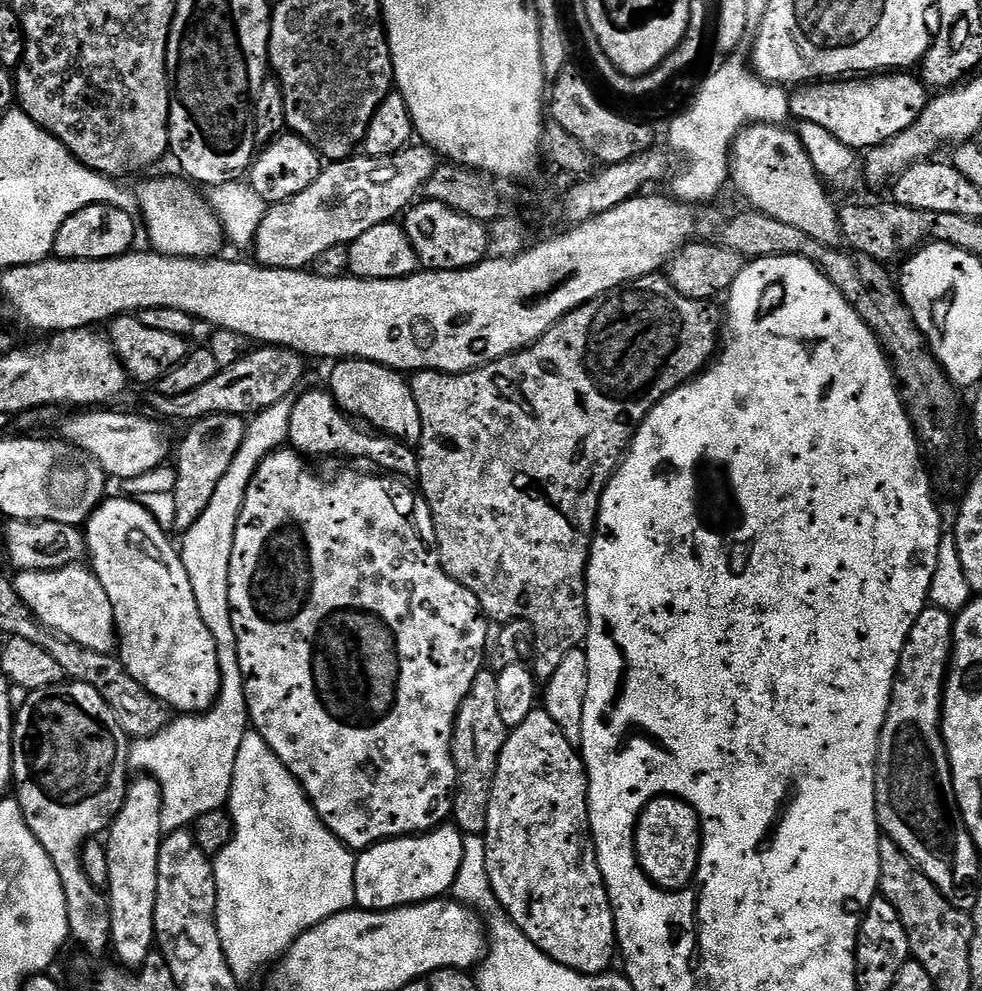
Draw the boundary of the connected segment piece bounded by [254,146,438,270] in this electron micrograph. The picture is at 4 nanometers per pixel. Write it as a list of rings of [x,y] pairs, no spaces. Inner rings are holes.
[[[409,146],[393,156],[357,154],[346,160],[329,163],[319,178],[304,192],[290,197],[284,203],[273,204],[267,209],[256,231],[255,259],[265,268],[307,269],[330,246],[352,244],[374,226],[395,221],[421,195],[424,183],[438,167],[437,153],[427,146]]]

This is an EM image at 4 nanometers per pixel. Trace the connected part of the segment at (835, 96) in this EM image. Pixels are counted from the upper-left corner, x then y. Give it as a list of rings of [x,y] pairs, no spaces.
[[[900,70],[895,74],[872,74],[867,78],[832,78],[827,82],[812,82],[807,86],[797,87],[791,93],[788,111],[793,117],[797,116],[797,121],[814,122],[814,126],[830,130],[830,134],[834,134],[834,138],[838,138],[838,142],[842,142],[848,148],[867,150],[877,148],[879,144],[902,134],[902,130],[914,126],[914,122],[928,105],[929,99],[930,92],[924,81]]]

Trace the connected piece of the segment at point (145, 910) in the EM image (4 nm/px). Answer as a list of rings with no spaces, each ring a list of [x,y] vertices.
[[[144,774],[128,786],[122,810],[106,833],[110,882],[106,889],[110,906],[111,951],[128,970],[138,970],[153,955],[157,943],[154,906],[158,894],[158,850],[166,833],[162,826],[162,790],[157,780]]]

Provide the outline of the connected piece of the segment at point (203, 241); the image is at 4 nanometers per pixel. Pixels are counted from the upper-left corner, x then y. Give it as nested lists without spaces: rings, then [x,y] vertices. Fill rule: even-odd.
[[[164,176],[161,180],[148,180],[140,188],[140,208],[144,211],[144,224],[148,227],[148,240],[152,243],[149,245],[163,256],[187,256],[190,260],[219,257],[226,245],[220,217],[187,179],[179,179]]]

